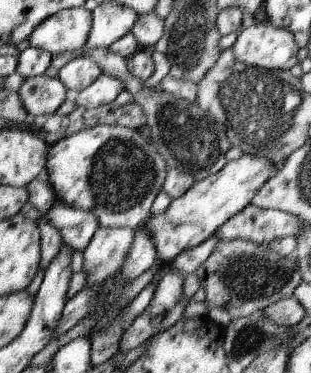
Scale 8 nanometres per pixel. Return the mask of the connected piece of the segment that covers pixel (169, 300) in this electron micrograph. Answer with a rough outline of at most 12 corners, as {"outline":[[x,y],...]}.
{"outline":[[165,268],[119,340],[126,354],[183,319],[184,274]]}

